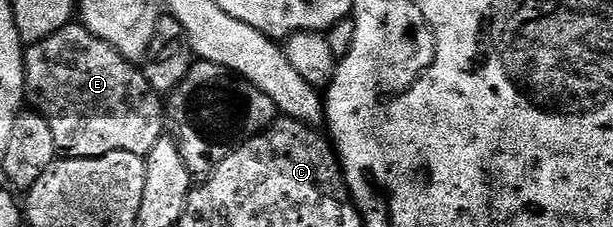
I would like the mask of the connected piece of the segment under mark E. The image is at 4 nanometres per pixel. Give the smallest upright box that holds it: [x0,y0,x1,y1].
[24,22,164,158]

